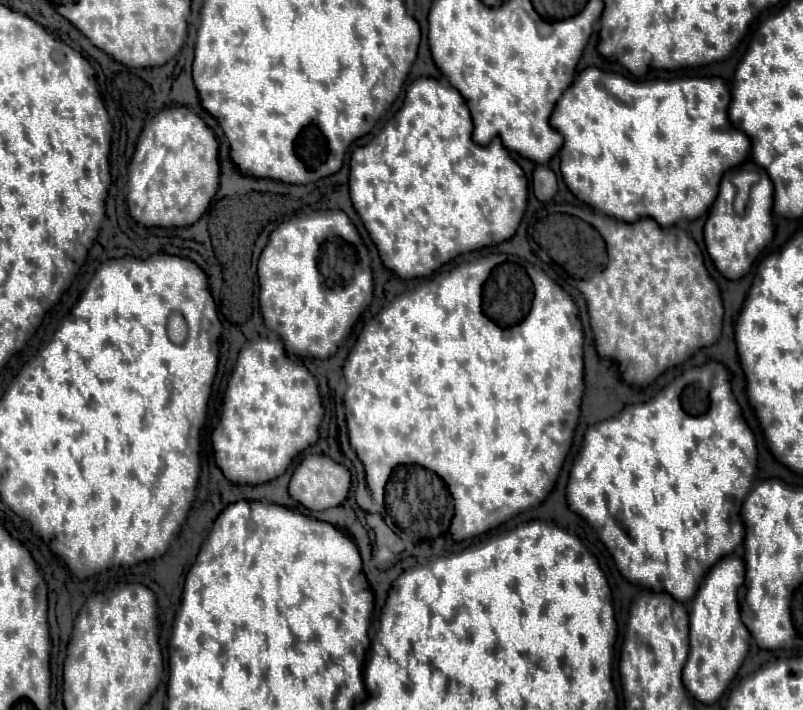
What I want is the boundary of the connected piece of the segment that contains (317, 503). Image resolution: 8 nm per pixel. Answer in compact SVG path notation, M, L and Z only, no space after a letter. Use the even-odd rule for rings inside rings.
M309 454L301 460L297 470L293 472L289 494L307 506L309 510L325 510L331 506L339 506L349 492L351 472L325 456L325 472L323 472L323 454Z

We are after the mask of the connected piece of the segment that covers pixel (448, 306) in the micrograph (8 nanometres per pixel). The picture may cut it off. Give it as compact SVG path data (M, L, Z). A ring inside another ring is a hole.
M485 256L471 264L459 266L445 276L435 276L435 278L419 284L413 292L405 292L405 294L397 296L389 308L385 308L371 322L365 324L363 332L359 334L359 340L355 342L353 350L349 352L347 362L343 364L343 374L347 380L345 416L347 416L351 448L355 452L361 452L361 460L365 464L365 474L367 474L367 486L369 486L375 502L384 506L385 495L387 524L411 548L413 548L413 544L435 542L448 532L452 536L452 540L459 543L455 544L455 548L449 552L455 553L463 550L463 546L467 548L467 544L475 544L485 540L491 534L501 533L495 531L507 531L521 522L526 522L526 515L531 515L531 510L532 515L534 509L535 514L536 510L539 510L539 507L533 508L533 506L541 504L545 500L545 496L549 494L549 490L553 488L553 484L561 472L563 458L567 456L571 442L573 442L573 430L579 420L581 396L583 396L583 324L579 320L577 304L555 280L551 280L543 270L535 268L527 260L525 260L525 268L529 268L529 274L517 262L503 262L501 266L497 266L493 270L495 264L497 264L497 256Z

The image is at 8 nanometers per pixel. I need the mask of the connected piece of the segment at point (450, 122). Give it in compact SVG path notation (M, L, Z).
M417 78L409 88L407 88L407 94L405 94L405 102L403 102L403 108L397 112L397 116L365 146L357 148L353 154L351 154L351 176L349 176L349 192L351 192L351 200L353 200L353 206L355 210L359 212L369 236L373 238L373 242L377 244L377 250L379 250L379 256L383 260L383 264L393 270L397 276L401 276L403 280L411 280L411 278L419 278L419 276L429 276L433 274L437 268L441 268L443 264L447 264L449 260L453 260L455 256L463 254L463 252L471 252L471 250L477 250L477 248L485 248L485 246L491 246L491 244L499 244L503 240L509 240L521 218L523 218L523 212L527 208L527 196L529 196L529 184L527 184L527 176L525 172L521 170L521 166L511 158L509 150L499 142L499 140L493 140L491 144L487 146L479 146L471 140L471 132L473 132L473 122L471 122L471 114L469 114L469 108L467 108L467 102L463 100L463 96L459 94L457 88L449 86L449 84L443 84L435 78Z

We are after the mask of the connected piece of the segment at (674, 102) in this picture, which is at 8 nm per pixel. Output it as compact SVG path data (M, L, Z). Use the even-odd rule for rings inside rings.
M589 66L575 78L575 82L569 86L569 90L565 90L565 94L559 98L559 102L555 106L555 112L553 112L553 118L551 118L551 126L557 128L563 136L563 140L565 140L565 144L561 148L561 174L565 178L569 190L579 200L583 200L585 204L589 204L589 206L593 206L593 208L597 208L597 210L601 210L609 216L625 218L625 222L633 222L633 218L649 216L649 218L657 218L659 226L667 228L667 226L677 224L683 218L695 220L711 208L711 204L714 203L718 195L725 170L729 170L733 166L739 166L751 150L751 138L745 132L737 130L729 120L729 114L727 114L729 102L731 102L731 90L729 90L729 86L725 84L723 78L681 76L681 78L675 78L675 80L643 80L641 82L641 80L629 78L621 72L607 72L607 70Z

